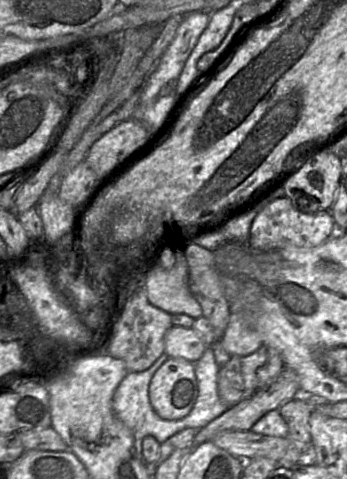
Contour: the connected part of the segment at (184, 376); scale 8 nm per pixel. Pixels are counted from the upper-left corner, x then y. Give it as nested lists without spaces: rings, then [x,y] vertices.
[[[169,358],[154,373],[148,389],[149,401],[165,420],[179,420],[192,410],[198,395],[194,363]]]

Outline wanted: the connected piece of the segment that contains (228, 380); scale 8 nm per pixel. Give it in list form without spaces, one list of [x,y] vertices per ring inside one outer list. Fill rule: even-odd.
[[[262,346],[246,356],[231,356],[220,369],[218,393],[228,408],[250,398],[259,390],[258,370],[266,363],[267,358],[267,347]]]

